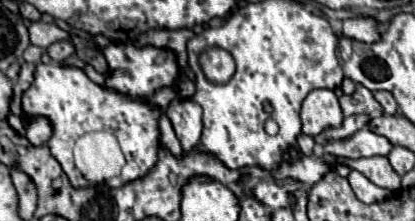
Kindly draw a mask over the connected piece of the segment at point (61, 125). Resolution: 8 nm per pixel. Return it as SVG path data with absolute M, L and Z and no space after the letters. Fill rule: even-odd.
M39 63L35 67L35 81L31 87L23 93L23 113L25 119L45 117L51 123L53 135L47 143L53 157L59 161L61 169L69 177L71 185L75 189L83 189L89 183L81 179L79 171L73 165L73 143L85 133L111 133L117 137L121 151L125 155L125 167L122 168L119 180L109 181L111 188L119 188L127 185L129 181L137 181L157 165L157 151L159 151L159 125L157 119L161 111L169 107L173 101L175 91L173 89L159 89L151 103L139 103L137 99L127 99L125 95L119 95L115 91L109 91L93 83L83 69L77 67L63 67L59 63ZM161 107L161 111L157 109Z

